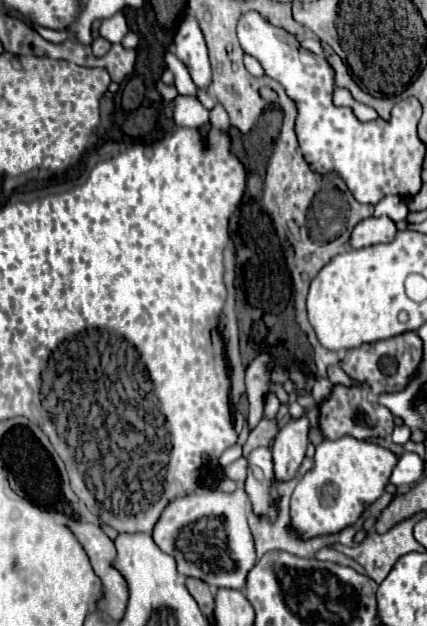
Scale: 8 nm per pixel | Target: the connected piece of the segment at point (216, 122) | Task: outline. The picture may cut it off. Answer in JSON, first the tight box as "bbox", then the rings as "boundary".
{"bbox":[211,103,229,131],"boundary":[[[215,103],[215,107],[211,109],[211,125],[215,129],[221,129],[221,131],[229,131],[229,117],[223,109],[221,103]]]}

